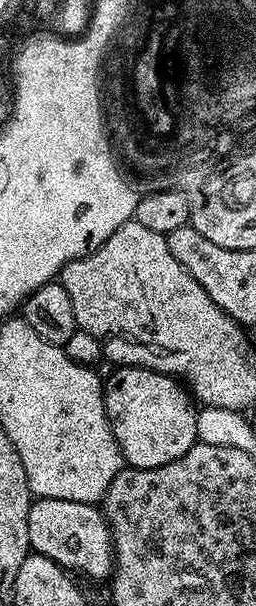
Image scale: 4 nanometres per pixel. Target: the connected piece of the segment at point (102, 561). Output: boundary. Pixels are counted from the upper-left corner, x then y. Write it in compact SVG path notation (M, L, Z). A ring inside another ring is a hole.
M35 498L28 509L28 541L33 554L48 557L67 572L79 571L90 579L111 578L114 542L105 515L93 503Z

